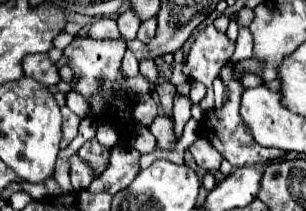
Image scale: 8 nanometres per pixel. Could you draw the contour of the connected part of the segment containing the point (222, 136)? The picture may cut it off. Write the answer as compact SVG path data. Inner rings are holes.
M223 66L221 68L221 78L223 78L225 86L229 88L229 100L219 110L215 108L215 110L211 110L211 112L205 114L203 122L199 124L199 134L203 138L209 138L209 142L221 152L221 156L225 160L229 160L235 168L241 168L241 166L257 166L257 164L265 164L265 162L271 162L271 160L281 158L285 154L283 150L257 146L257 142L253 142L253 136L245 130L245 126L241 126L239 100L241 100L241 94L243 94L243 86L239 84L239 76L233 74L233 66Z

